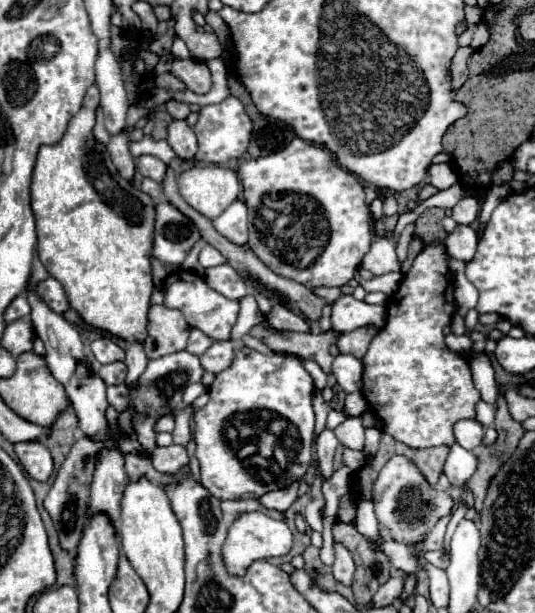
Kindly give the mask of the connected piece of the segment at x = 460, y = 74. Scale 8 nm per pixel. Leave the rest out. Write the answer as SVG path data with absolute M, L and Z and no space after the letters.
M464 46L464 48L458 48L454 60L452 60L452 68L450 68L450 74L452 74L452 86L454 88L460 88L466 78L468 78L468 66L466 66L466 60L468 56L474 52L472 46Z

